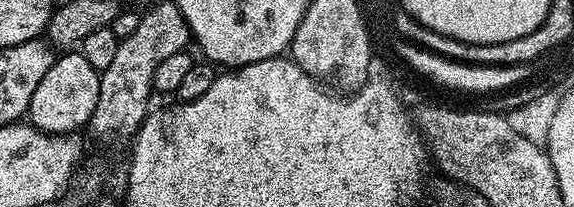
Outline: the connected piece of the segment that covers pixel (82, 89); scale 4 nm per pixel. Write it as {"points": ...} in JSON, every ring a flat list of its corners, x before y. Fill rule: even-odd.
{"points":[[71,49,66,53,68,55,60,54,45,77,41,78,40,85,34,90,29,110,31,126,49,135,64,136,78,132,78,127,86,128,99,100,100,72,95,71,78,50]]}

